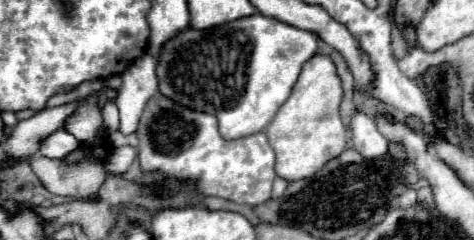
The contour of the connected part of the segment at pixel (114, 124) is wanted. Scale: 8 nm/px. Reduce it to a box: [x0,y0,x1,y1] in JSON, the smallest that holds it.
[103,101,119,133]

